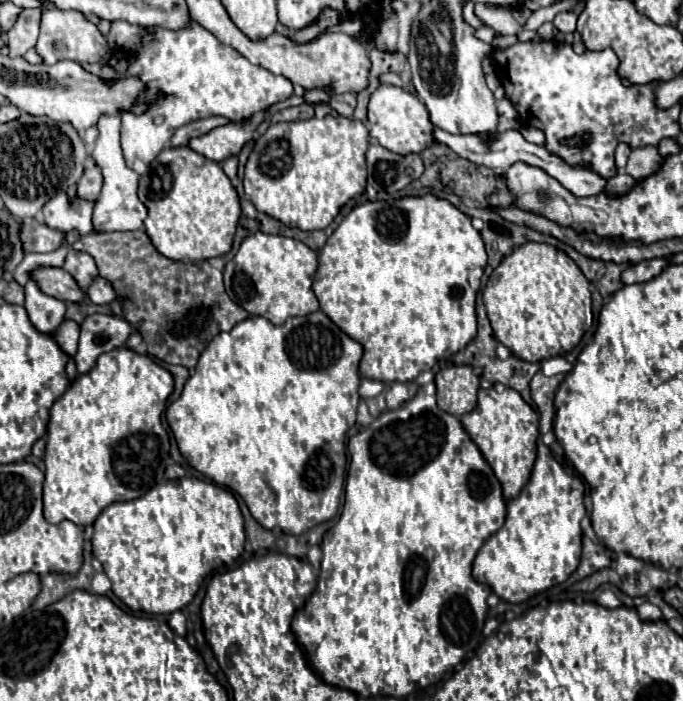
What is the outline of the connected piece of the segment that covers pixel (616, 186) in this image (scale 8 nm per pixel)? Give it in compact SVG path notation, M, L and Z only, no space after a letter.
M617 173L615 177L611 177L611 179L607 181L605 193L607 193L609 197L621 197L621 195L625 195L625 193L631 189L631 185L635 185L635 179L633 179L631 175L627 175L627 173Z

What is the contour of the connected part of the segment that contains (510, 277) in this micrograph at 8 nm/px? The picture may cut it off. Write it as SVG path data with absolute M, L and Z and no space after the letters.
M525 243L493 269L483 289L483 303L497 341L515 357L539 363L571 351L592 326L589 289L589 281L569 255L547 243Z

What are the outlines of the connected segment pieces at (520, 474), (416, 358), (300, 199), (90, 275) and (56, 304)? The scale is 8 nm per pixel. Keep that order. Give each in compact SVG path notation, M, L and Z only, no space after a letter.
M479 389L477 399L477 407L459 421L499 479L503 487L503 499L509 501L517 497L517 493L521 493L523 485L529 481L537 455L539 415L513 389L505 389L501 393L495 389Z
M421 195L421 197L401 197L395 201L367 201L359 207L355 207L333 231L333 235L327 239L325 247L319 251L319 269L313 279L313 293L319 299L321 311L349 337L353 337L357 343L363 345L363 356L359 363L359 375L377 379L381 383L407 383L413 381L419 373L429 371L437 359L455 355L459 349L463 349L475 335L477 335L477 315L475 315L475 297L481 287L481 277L487 265L487 253L483 239L479 231L471 225L471 219L461 213L457 207L453 207L449 201L441 201L433 195Z
M333 117L273 123L257 141L245 165L245 195L257 211L301 231L325 229L339 209L367 185L365 151L369 131L357 119Z
M69 249L69 253L67 253L63 269L77 281L77 285L83 291L87 291L87 287L97 277L97 265L95 265L93 257L87 253L81 253L81 251L73 251L73 249Z
M33 281L25 285L25 311L33 327L47 335L53 335L65 319L65 303L41 293Z

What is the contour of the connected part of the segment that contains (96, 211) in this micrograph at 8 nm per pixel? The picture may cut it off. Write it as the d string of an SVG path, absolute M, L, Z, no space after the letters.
M101 115L97 129L99 135L95 141L95 149L91 153L93 163L103 171L103 187L101 197L97 197L93 205L93 229L99 231L135 231L143 227L143 221L147 217L147 207L137 197L137 181L139 175L125 165L125 159L121 155L119 147L119 129L121 129L121 117Z

